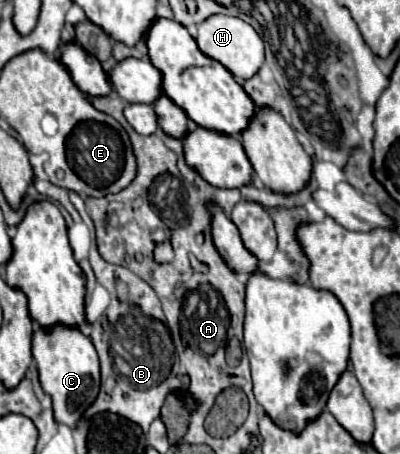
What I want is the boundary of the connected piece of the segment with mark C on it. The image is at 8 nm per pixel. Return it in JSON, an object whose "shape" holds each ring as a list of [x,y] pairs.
{"shape":[[[57,325],[51,331],[37,329],[33,335],[33,357],[39,369],[41,387],[53,401],[55,421],[75,429],[85,409],[89,409],[97,399],[101,385],[99,357],[91,339],[87,339],[79,329],[69,329],[63,325]]]}

